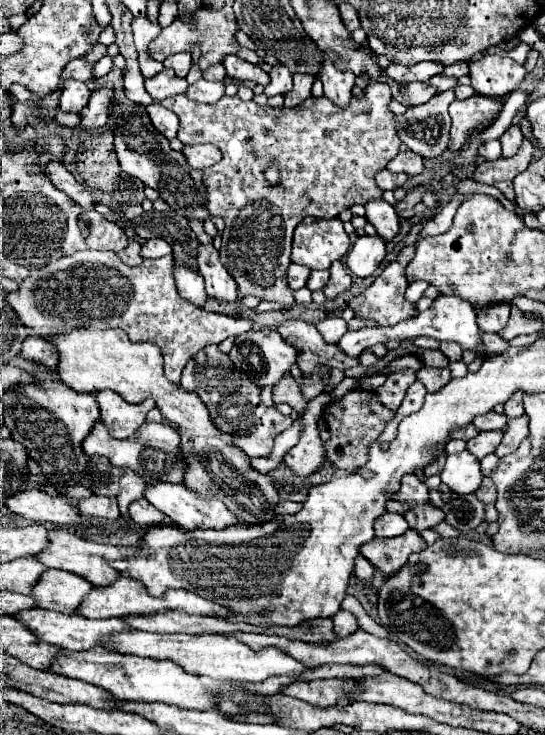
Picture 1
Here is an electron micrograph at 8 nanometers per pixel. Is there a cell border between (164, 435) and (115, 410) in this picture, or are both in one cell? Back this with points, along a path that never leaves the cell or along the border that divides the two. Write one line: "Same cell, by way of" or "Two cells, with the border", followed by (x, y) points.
Two cells, with the border (100, 420), (107, 428), (107, 431), (112, 436), (115, 436), (115, 439), (126, 439), (133, 436), (135, 431), (146, 422)

